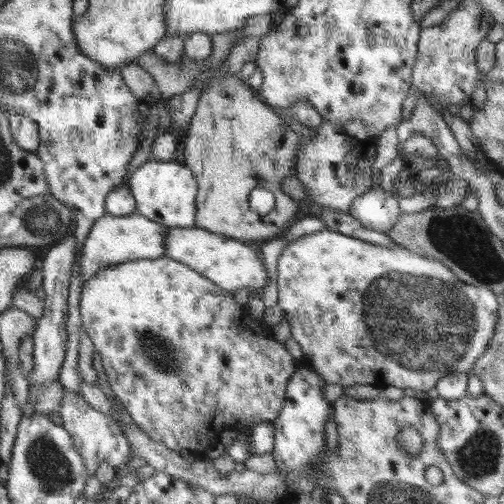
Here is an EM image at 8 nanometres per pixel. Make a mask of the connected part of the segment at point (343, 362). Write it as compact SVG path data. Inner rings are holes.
M330 229L302 236L283 248L278 259L277 288L277 304L285 312L283 317L288 320L288 324L291 324L291 338L300 344L303 352L302 362L314 368L316 373L320 373L320 377L326 383L338 384L344 388L359 384L374 385L384 390L394 386L426 393L434 388L440 379L448 375L470 372L470 369L474 367L474 362L486 353L499 319L499 296L487 286L474 286L460 280L450 268L444 266L443 262L420 256L402 245L385 247Z

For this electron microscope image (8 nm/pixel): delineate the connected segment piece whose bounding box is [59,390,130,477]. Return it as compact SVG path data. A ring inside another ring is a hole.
M65 390L64 397L65 400L59 412L62 417L62 426L65 426L65 429L72 435L76 449L86 461L86 474L90 477L94 476L98 465L103 462L115 469L127 464L130 450L128 450L128 442L126 442L123 432L120 432L120 426L116 424L116 420L112 416L106 416L91 408L79 393Z

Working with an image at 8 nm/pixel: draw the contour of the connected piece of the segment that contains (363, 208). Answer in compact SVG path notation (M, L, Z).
M380 186L370 189L351 202L349 212L365 227L387 232L402 214L396 197L384 191Z

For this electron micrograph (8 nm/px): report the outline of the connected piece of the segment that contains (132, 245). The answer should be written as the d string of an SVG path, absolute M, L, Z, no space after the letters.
M136 212L124 216L106 214L92 226L81 248L79 270L83 283L93 280L101 270L126 261L153 259L163 256L165 251L165 232L168 226L153 222L146 215Z

